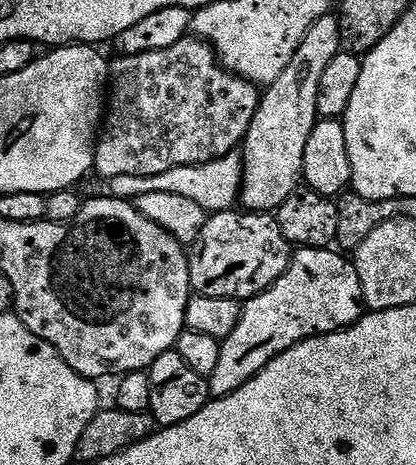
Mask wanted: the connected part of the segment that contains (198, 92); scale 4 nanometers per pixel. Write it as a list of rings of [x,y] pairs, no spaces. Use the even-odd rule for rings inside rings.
[[[189,36],[178,40],[174,48],[162,48],[162,52],[144,52],[138,56],[129,54],[117,57],[117,62],[110,66],[110,97],[106,102],[106,117],[102,122],[102,129],[98,134],[96,143],[96,165],[95,173],[101,174],[104,180],[114,176],[158,176],[162,172],[170,172],[175,166],[193,166],[194,164],[206,164],[210,160],[218,160],[222,156],[233,153],[243,143],[244,137],[248,135],[250,124],[254,120],[257,108],[260,107],[262,97],[261,91],[253,83],[245,78],[239,78],[236,74],[229,74],[220,65],[215,50],[207,42]]]

